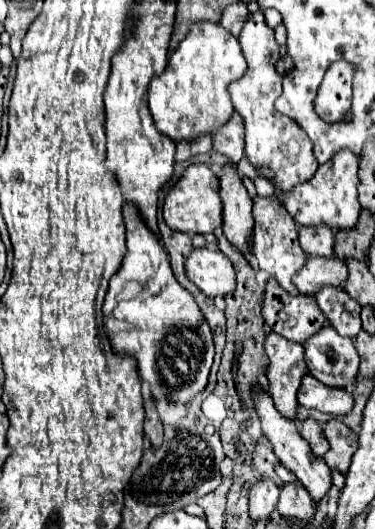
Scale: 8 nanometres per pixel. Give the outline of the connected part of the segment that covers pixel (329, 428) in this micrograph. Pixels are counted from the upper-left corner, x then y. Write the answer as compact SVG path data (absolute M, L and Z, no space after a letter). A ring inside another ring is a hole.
M335 418L323 426L323 432L331 444L331 448L323 456L323 460L327 462L329 468L347 472L351 456L357 450L357 434L349 426L345 426L341 420L335 420Z

